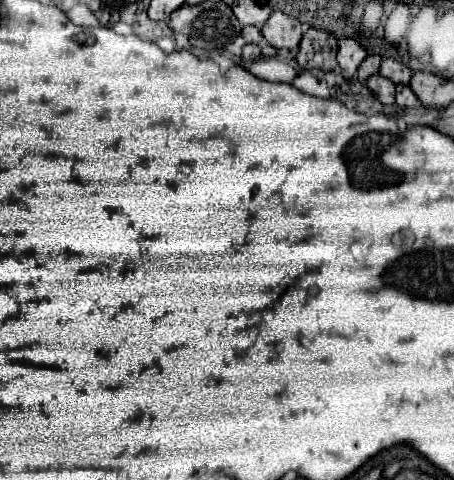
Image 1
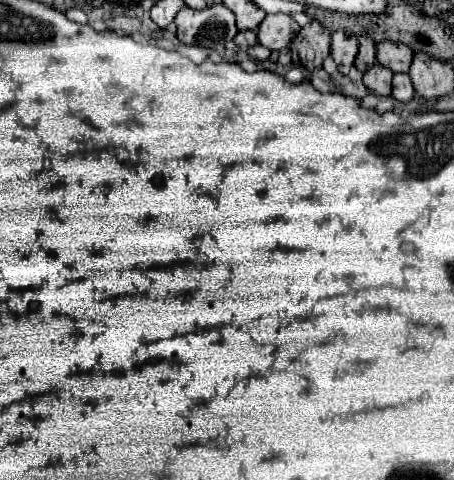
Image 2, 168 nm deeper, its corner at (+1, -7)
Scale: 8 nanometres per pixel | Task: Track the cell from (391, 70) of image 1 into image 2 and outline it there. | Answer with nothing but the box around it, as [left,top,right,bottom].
[377,41,413,73]

